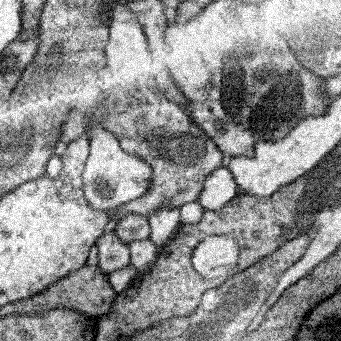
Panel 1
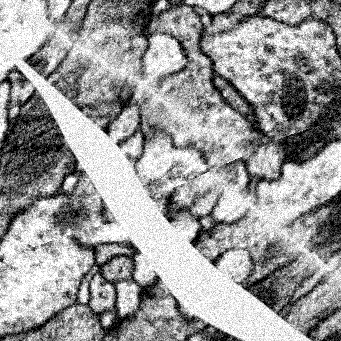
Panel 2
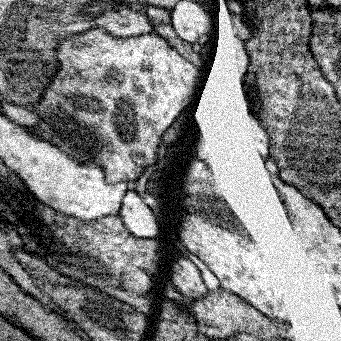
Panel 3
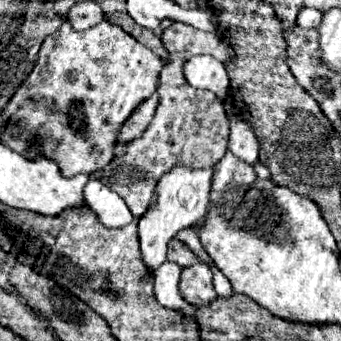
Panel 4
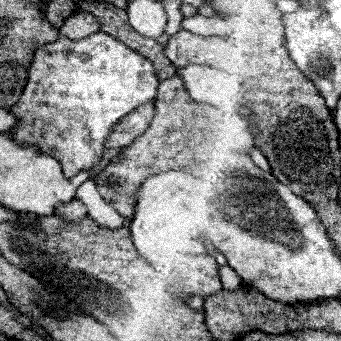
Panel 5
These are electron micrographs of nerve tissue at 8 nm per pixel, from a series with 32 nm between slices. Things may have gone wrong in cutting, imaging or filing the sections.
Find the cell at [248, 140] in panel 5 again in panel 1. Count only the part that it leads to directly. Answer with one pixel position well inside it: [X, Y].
[75, 126]

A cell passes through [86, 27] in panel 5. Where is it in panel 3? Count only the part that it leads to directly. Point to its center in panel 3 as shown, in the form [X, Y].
[26, 13]

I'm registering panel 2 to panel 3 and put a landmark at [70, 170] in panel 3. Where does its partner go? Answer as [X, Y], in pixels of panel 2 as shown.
[310, 166]

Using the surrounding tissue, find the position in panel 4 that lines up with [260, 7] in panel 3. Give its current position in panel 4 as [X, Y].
[234, 29]

